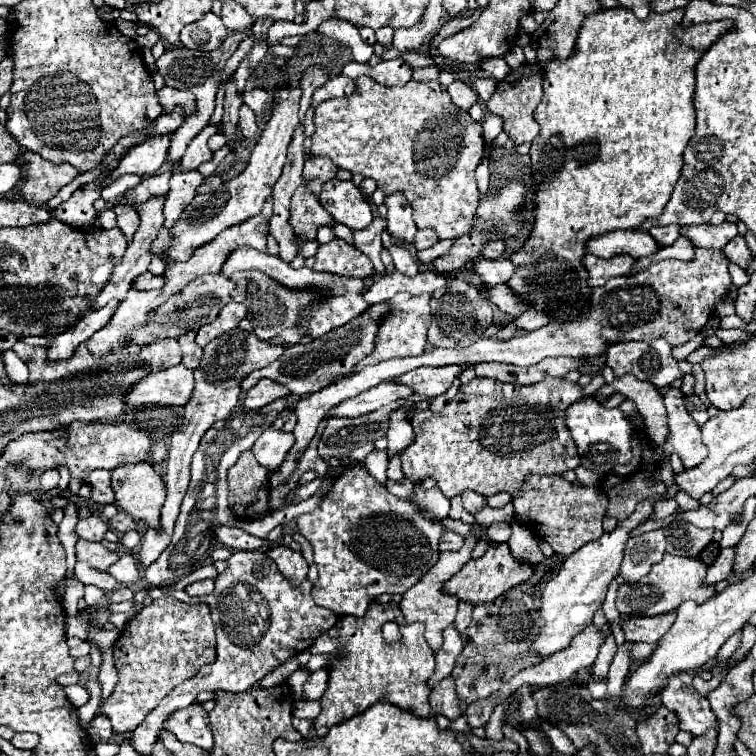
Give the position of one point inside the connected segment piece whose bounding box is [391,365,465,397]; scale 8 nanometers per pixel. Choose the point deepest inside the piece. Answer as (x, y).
(430, 381)

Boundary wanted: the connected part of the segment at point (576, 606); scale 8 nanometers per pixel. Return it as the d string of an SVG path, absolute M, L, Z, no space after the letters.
M651 499L639 503L635 513L631 513L627 519L623 519L623 523L619 523L615 527L615 531L603 533L597 541L585 543L581 549L577 549L575 553L571 553L565 559L563 567L545 585L545 591L541 595L539 615L543 619L543 631L539 631L539 635L535 637L535 643L531 647L537 657L545 659L545 657L553 655L555 651L565 649L567 645L571 645L571 639L575 635L579 635L579 631L583 631L583 627L591 625L593 613L605 601L609 583L619 575L619 563L623 559L623 549L625 549L625 541L629 539L629 533L639 523L643 523L651 515L651 511L653 511Z

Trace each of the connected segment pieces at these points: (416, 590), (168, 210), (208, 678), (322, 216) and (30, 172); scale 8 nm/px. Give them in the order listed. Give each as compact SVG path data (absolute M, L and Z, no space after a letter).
M471 535L471 537L465 539L465 545L463 545L457 553L441 553L441 555L439 555L439 561L423 575L423 579L419 579L419 581L409 589L409 593L403 595L403 599L401 599L401 603L399 603L399 607L401 607L401 611L403 611L403 617L405 617L405 623L423 623L423 625L425 625L425 639L429 641L429 645L431 645L433 651L439 651L439 647L441 647L441 643L443 643L443 631L445 631L445 627L449 627L449 625L453 623L455 611L457 611L457 603L459 603L455 597L445 595L445 593L441 591L441 585L443 585L447 579L451 579L455 573L459 573L461 567L471 559L469 555L471 555L475 543L477 543L477 537Z
M177 163L173 165L173 177L171 177L171 189L167 193L165 199L165 223L163 227L171 229L175 225L175 221L179 221L179 215L183 211L183 207L187 207L187 203L191 203L191 199L195 197L195 189L203 183L201 173L197 171L179 171Z
M237 551L227 563L229 567L217 577L215 591L211 595L189 597L185 591L167 593L163 587L153 587L149 591L153 599L169 595L189 603L205 601L211 609L217 629L217 659L215 663L203 667L195 679L187 679L167 693L131 733L131 743L139 755L151 755L151 747L159 729L163 727L163 719L171 711L189 707L201 691L245 691L291 655L299 655L301 651L309 649L319 635L327 633L337 623L337 615L333 611L315 605L311 595L313 585L309 581L303 581L299 587L291 585L265 551Z
M301 185L291 197L291 217L289 223L295 235L307 235L307 239L315 239L319 225L331 225L333 219L321 207L321 203Z
M23 151L21 159L23 159L21 197L35 205L51 199L61 187L69 185L75 177L81 175L81 171L75 171L75 167L71 167L69 163L55 165L39 155L33 155L31 151Z

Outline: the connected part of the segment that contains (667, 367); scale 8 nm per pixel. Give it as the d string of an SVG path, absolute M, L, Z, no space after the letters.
M657 339L649 345L639 341L615 343L611 345L611 353L607 351L605 365L613 369L615 377L633 375L639 381L649 381L657 387L667 387L673 381L683 379L683 371L665 339Z

